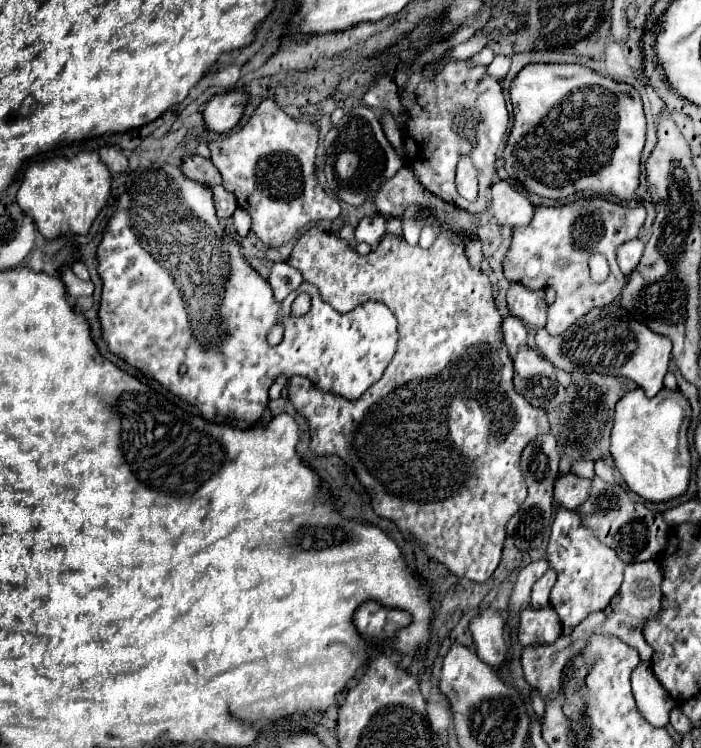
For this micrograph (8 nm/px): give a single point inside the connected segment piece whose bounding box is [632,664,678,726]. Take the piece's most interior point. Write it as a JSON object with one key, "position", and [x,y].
{"position":[654,702]}

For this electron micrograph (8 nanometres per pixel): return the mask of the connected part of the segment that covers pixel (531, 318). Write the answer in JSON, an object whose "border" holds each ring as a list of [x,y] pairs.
{"border":[[[516,282],[510,284],[508,288],[508,294],[506,294],[506,300],[508,300],[508,308],[514,316],[526,320],[532,328],[544,328],[546,324],[546,300],[544,300],[544,292],[540,290],[528,290]]]}

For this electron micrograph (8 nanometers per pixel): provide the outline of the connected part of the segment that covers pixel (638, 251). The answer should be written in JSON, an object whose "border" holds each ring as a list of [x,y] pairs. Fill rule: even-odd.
{"border":[[[634,238],[632,242],[624,242],[620,248],[618,248],[618,266],[620,270],[628,276],[636,264],[640,262],[640,256],[644,252],[644,242],[642,238]]]}

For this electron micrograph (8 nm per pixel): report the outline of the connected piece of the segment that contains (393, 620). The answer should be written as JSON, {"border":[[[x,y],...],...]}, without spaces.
{"border":[[[364,602],[354,616],[356,628],[364,638],[368,640],[380,640],[392,638],[400,628],[408,626],[412,622],[410,614],[398,608],[386,608],[378,602]]]}

